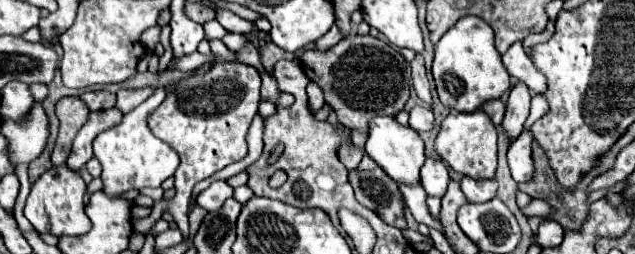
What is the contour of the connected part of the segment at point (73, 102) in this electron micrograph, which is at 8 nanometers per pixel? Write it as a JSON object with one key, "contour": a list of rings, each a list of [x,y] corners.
{"contour":[[[64,97],[56,103],[56,117],[60,119],[60,133],[52,151],[52,165],[62,165],[68,159],[70,153],[70,145],[76,137],[76,133],[82,129],[82,125],[86,123],[90,111],[84,105],[82,99],[78,97]]]}

